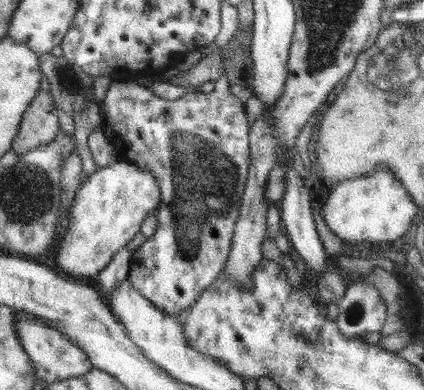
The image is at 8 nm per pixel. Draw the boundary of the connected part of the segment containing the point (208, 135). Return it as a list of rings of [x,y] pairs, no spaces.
[[[226,73],[222,74],[222,81],[216,83],[216,89],[209,93],[201,91],[187,91],[182,97],[176,100],[165,100],[158,97],[150,87],[144,87],[142,83],[136,80],[115,81],[109,85],[104,95],[103,101],[99,105],[99,114],[102,122],[99,128],[105,133],[108,142],[114,146],[117,153],[117,159],[123,159],[128,163],[137,165],[140,169],[149,171],[160,188],[160,201],[157,207],[158,225],[155,234],[146,238],[146,241],[140,245],[138,250],[131,252],[131,264],[127,275],[127,280],[132,283],[134,289],[137,289],[144,297],[147,297],[158,309],[164,310],[167,314],[176,315],[183,309],[190,307],[199,297],[199,295],[210,287],[210,284],[218,277],[218,274],[225,269],[230,250],[235,223],[241,212],[241,199],[245,192],[247,175],[250,165],[249,131],[248,120],[245,116],[245,103],[228,91],[228,79]]]

